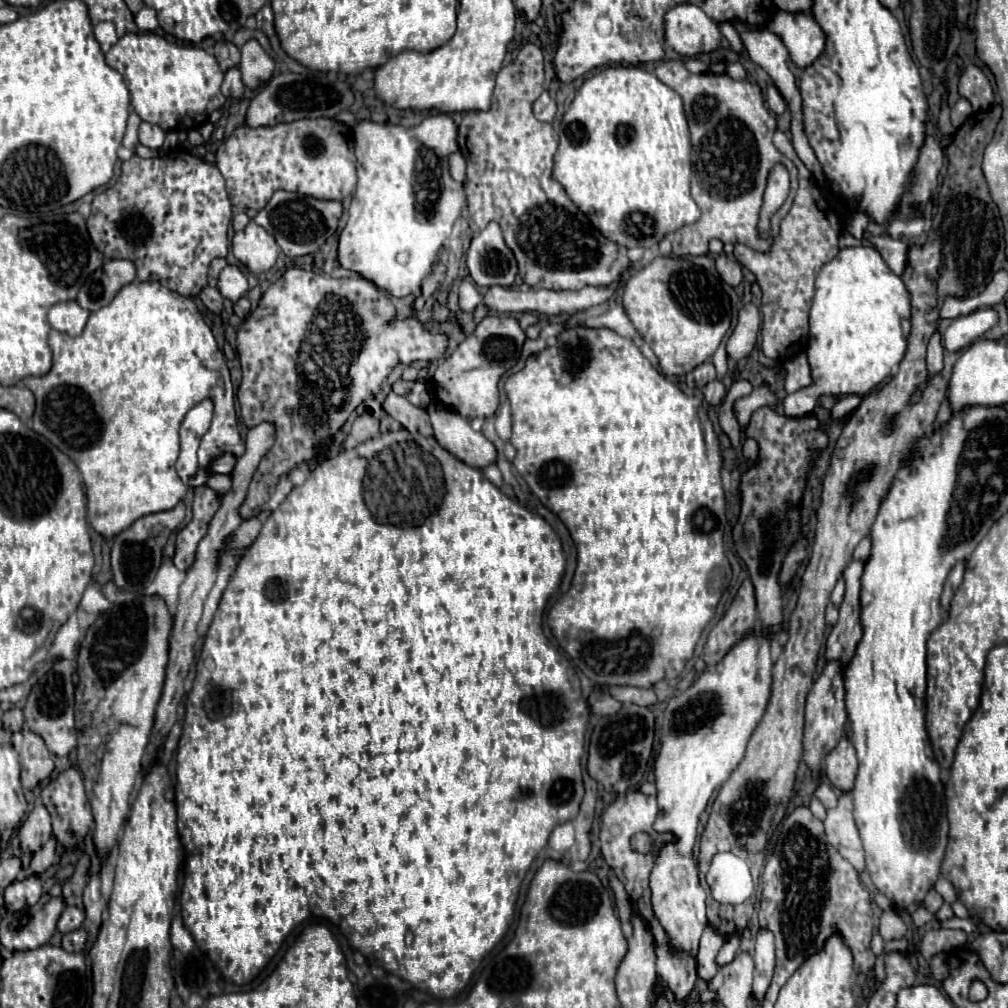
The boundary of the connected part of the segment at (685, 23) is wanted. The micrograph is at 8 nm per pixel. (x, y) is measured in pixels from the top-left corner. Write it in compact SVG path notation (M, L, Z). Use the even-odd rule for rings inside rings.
M677 4L665 12L665 42L681 56L707 54L719 46L719 28L695 4Z

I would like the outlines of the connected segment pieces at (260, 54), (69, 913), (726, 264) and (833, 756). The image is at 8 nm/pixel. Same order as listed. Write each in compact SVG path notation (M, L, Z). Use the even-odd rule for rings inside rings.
M255 38L245 42L245 46L241 48L241 64L239 64L245 86L249 88L263 86L273 76L273 68L275 68L273 60L265 54L265 50Z
M67 906L65 912L61 914L61 920L59 920L59 924L57 924L57 930L59 930L61 934L73 932L73 930L81 928L83 920L85 920L85 912L83 912L83 910L79 910L77 906Z
M719 254L719 256L715 256L715 268L717 268L719 276L721 276L729 286L737 286L737 284L741 284L741 280L743 280L743 272L741 272L739 262L735 262L735 260L727 260L725 254Z
M843 736L837 744L835 750L831 750L825 758L825 774L829 782L841 790L841 792L851 792L855 774L857 774L857 756L853 744Z

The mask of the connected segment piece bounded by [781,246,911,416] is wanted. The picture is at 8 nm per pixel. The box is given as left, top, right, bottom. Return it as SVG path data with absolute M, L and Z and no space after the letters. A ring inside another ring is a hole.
M871 246L839 250L839 254L821 268L815 280L815 296L813 296L811 316L809 316L811 352L807 350L807 358L811 362L813 386L785 396L781 400L781 406L803 406L803 416L805 416L811 414L811 410L817 404L817 398L823 394L863 396L869 390L873 390L903 360L907 348L907 336L911 330L909 320L911 320L911 296L903 280L889 270L881 254Z

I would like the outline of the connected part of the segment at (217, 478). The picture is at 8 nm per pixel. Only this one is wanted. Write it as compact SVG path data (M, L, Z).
M211 474L211 482L207 482L207 486L213 488L219 496L223 496L231 488L231 478L229 476L221 476L221 474Z

